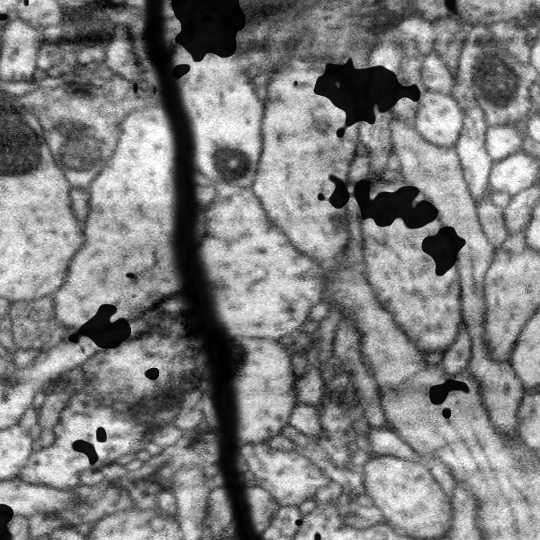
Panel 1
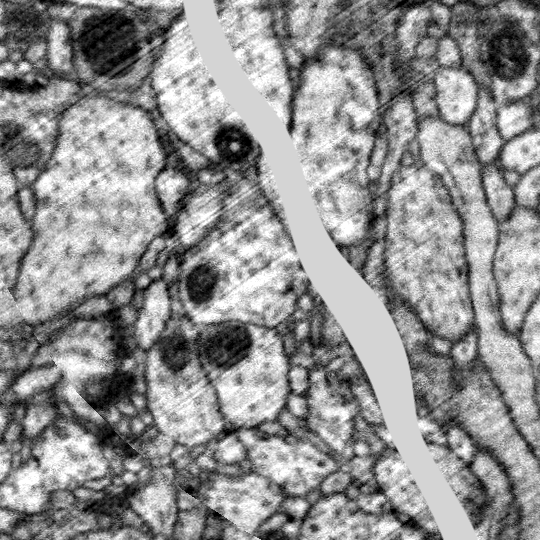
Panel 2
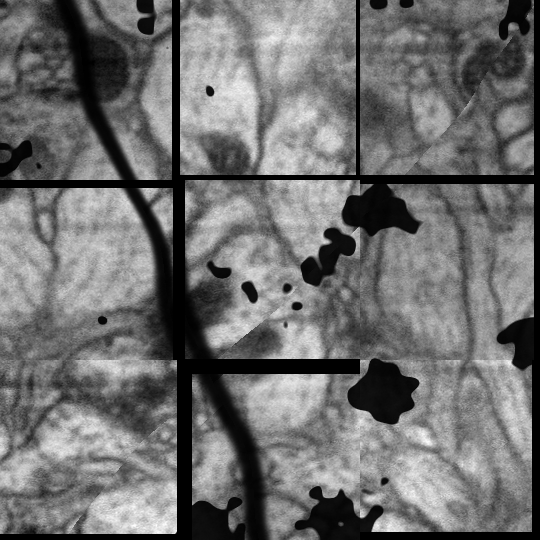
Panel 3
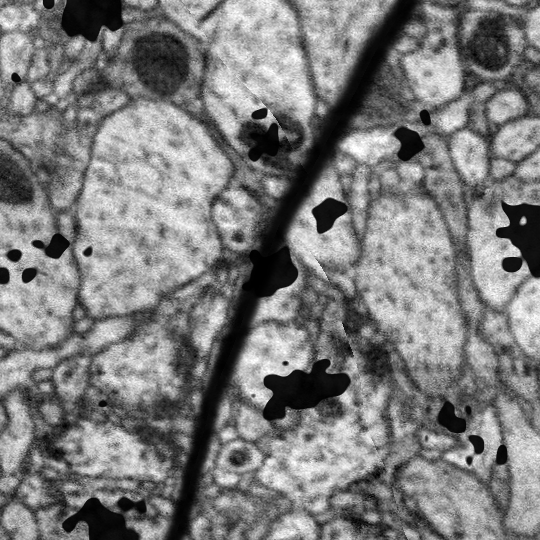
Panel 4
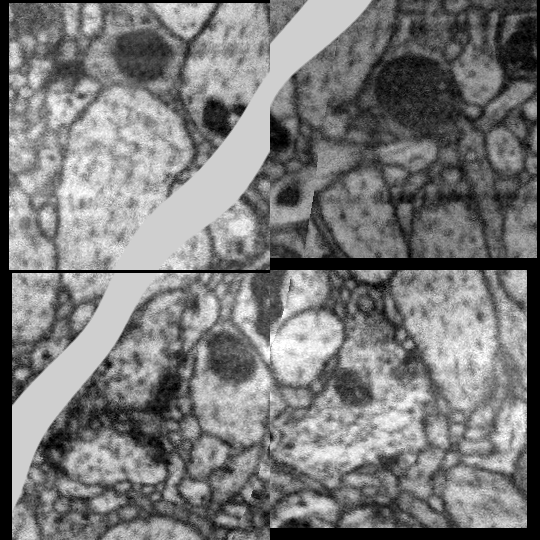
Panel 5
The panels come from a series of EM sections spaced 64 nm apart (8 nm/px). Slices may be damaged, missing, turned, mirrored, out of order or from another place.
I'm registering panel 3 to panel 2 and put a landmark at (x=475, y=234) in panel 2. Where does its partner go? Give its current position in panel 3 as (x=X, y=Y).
(x=473, y=245)

